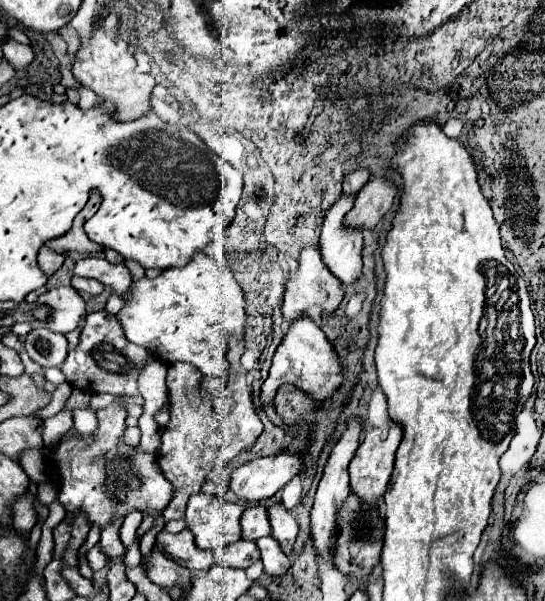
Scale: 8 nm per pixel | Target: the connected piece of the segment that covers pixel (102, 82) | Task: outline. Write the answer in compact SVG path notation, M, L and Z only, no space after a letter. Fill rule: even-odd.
M100 21L94 31L92 31L92 39L88 47L82 47L78 51L78 61L72 67L74 77L80 85L88 85L102 101L108 101L114 105L114 113L112 119L116 121L136 121L140 117L144 117L146 113L152 111L150 107L150 97L152 97L152 89L156 85L154 77L150 73L140 73L140 77L132 73L132 53L128 51L128 45L122 37L116 35L116 29L110 29L104 25L104 21Z

